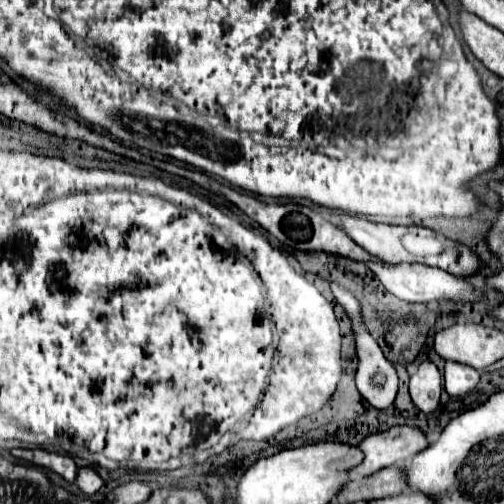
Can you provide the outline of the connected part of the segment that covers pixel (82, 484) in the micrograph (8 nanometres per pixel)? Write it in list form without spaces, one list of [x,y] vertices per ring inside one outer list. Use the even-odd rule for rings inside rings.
[[[83,467],[83,469],[77,471],[75,485],[77,485],[77,489],[79,489],[83,495],[91,497],[91,495],[95,495],[95,493],[101,489],[103,481],[101,481],[101,477],[99,477],[91,467]]]

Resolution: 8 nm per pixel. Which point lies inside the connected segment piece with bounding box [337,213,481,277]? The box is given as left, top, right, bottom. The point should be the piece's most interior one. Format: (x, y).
(395, 244)

